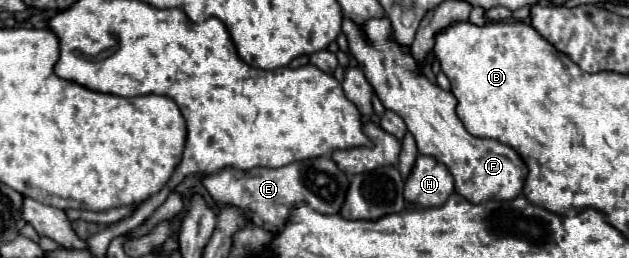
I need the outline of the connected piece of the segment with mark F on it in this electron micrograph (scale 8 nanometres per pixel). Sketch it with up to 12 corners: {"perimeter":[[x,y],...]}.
{"perimeter":[[343,17],[349,53],[421,155],[475,203],[515,199],[527,167],[473,137],[387,17]]}

